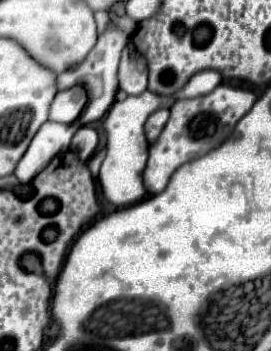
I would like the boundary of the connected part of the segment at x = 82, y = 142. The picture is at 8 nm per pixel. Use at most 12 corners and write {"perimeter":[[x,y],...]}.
{"perimeter":[[79,128],[71,148],[86,163],[99,144],[97,132]]}

